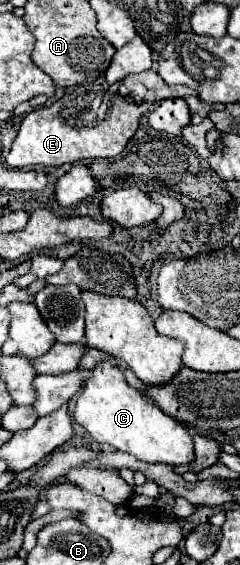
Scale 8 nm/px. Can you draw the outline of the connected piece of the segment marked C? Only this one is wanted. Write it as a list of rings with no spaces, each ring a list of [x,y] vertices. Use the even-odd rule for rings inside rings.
[[[99,363],[89,371],[73,417],[97,443],[107,443],[119,451],[131,453],[139,461],[189,465],[193,459],[193,439],[187,435],[187,429],[149,403],[137,389],[129,387],[123,373],[109,363]]]

